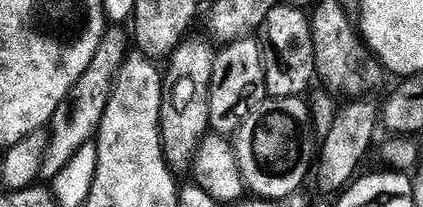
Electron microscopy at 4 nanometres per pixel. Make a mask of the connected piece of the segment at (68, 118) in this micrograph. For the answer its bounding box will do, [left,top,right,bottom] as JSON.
[40,25,130,181]

